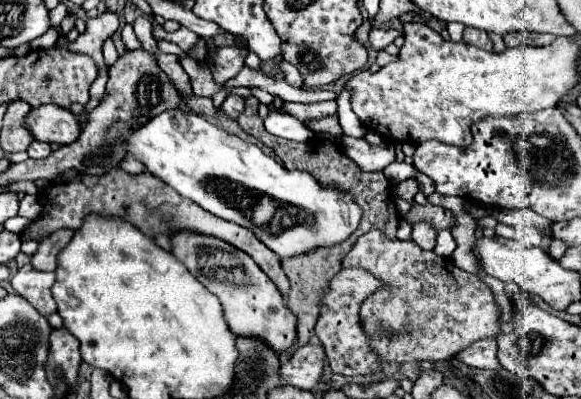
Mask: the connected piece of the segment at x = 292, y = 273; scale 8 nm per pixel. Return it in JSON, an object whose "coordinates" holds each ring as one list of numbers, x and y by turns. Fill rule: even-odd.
{"coordinates":[[352,237,344,241,342,245,334,245,330,249,318,249,310,253,308,257,294,257,294,259,284,259,282,269,286,277,290,279,290,293,288,293,288,305,290,311,298,317,298,341,290,353,282,353,282,359,286,361,300,345,306,345,308,339,314,335,314,321,318,319,318,299,322,293,328,289,328,281,342,269,342,257,352,249]]}

